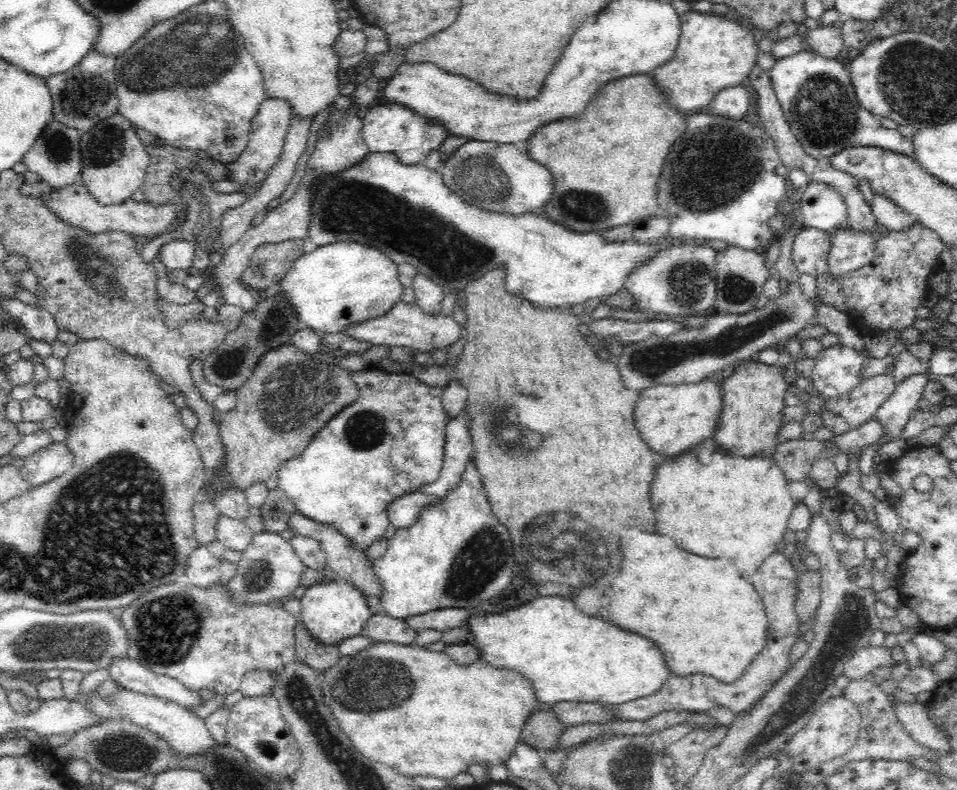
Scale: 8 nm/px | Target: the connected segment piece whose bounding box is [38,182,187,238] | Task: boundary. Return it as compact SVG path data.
M82 182L70 184L62 188L53 189L52 192L38 194L39 198L48 205L48 209L55 215L58 215L62 221L74 225L74 227L82 228L90 233L100 234L108 231L116 231L128 233L129 235L145 236L146 238L154 238L163 234L168 230L168 226L174 226L178 222L178 218L182 216L182 208L187 205L152 205L146 201L137 202L134 199L128 199L113 205L100 205L88 191L86 185Z

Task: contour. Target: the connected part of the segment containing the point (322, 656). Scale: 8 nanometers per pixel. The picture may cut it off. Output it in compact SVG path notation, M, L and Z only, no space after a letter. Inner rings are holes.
M296 616L294 634L296 659L317 672L319 677L322 672L326 672L330 666L334 666L338 662L340 655L337 647L318 642L306 630L300 616Z

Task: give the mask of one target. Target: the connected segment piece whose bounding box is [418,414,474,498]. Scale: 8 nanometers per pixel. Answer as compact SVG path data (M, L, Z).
M465 414L453 418L445 432L445 451L440 476L432 484L418 488L418 491L426 495L440 498L446 496L454 486L458 486L458 482L462 480L462 472L466 470L466 464L474 452Z

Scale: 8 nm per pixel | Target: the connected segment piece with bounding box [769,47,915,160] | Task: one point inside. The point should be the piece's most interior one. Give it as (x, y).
(815, 93)

